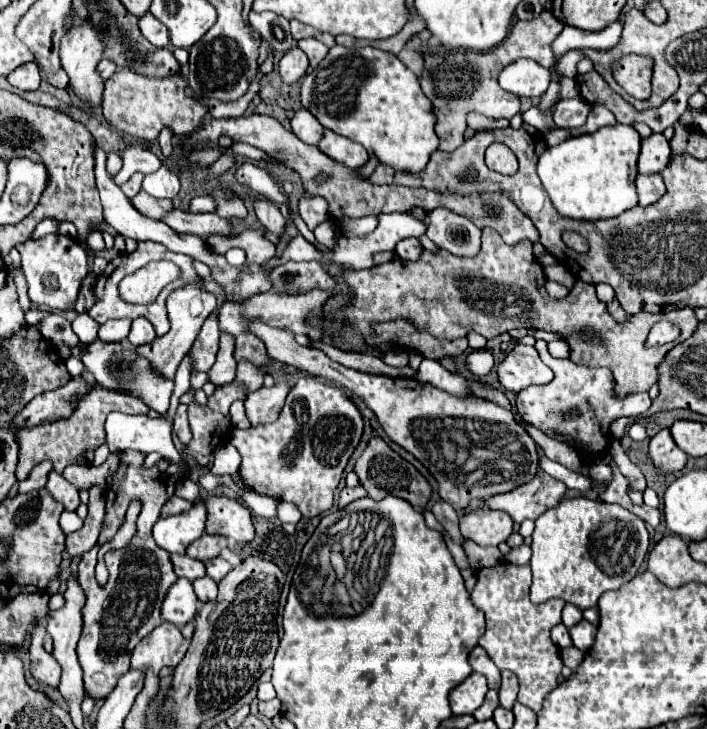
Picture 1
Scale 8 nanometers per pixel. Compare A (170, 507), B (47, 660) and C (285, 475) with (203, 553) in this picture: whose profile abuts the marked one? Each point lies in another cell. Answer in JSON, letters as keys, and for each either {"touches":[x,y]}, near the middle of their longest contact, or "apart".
{"A":"apart","B":"apart","C":"apart"}

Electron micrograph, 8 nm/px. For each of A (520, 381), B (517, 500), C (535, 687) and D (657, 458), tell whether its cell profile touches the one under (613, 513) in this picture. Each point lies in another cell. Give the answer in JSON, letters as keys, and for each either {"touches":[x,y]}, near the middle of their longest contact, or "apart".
{"A":"apart","B":{"touches":[548,509]},"C":{"touches":[543,601]},"D":"apart"}

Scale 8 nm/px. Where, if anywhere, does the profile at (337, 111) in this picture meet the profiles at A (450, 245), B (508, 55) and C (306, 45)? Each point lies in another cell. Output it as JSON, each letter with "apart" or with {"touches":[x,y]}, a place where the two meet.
{"A":"apart","B":{"touches":[434,111]},"C":{"touches":[320,60]}}

